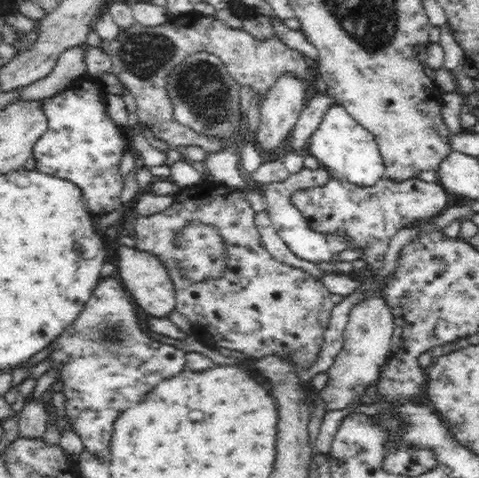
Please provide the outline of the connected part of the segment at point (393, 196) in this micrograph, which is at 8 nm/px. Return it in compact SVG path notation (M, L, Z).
M333 178L321 188L296 192L292 196L292 202L300 209L302 218L312 230L348 235L352 241L350 249L363 248L362 260L377 271L384 266L385 253L388 251L390 239L400 228L412 226L420 220L434 218L451 204L450 196L442 185L436 181L427 182L420 178L412 178L404 182L392 182L387 178L382 178L374 186L367 187L356 186L344 179Z

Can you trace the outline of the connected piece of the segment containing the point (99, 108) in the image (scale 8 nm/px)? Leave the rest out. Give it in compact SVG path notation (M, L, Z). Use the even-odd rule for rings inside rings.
M81 77L74 81L63 94L52 96L44 102L44 111L48 116L48 132L36 142L33 158L36 160L36 168L44 173L58 175L60 178L80 185L84 189L87 206L92 212L99 215L110 212L123 204L120 201L120 194L124 190L124 176L120 174L120 160L130 149L128 136L125 130L116 125L106 112L106 96L97 90L97 80Z

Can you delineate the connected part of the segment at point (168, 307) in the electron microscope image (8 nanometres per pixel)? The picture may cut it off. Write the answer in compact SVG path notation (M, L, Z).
M122 245L117 252L117 275L125 290L132 296L142 312L149 317L167 318L176 306L174 282L164 261L152 251L136 249L132 245Z

